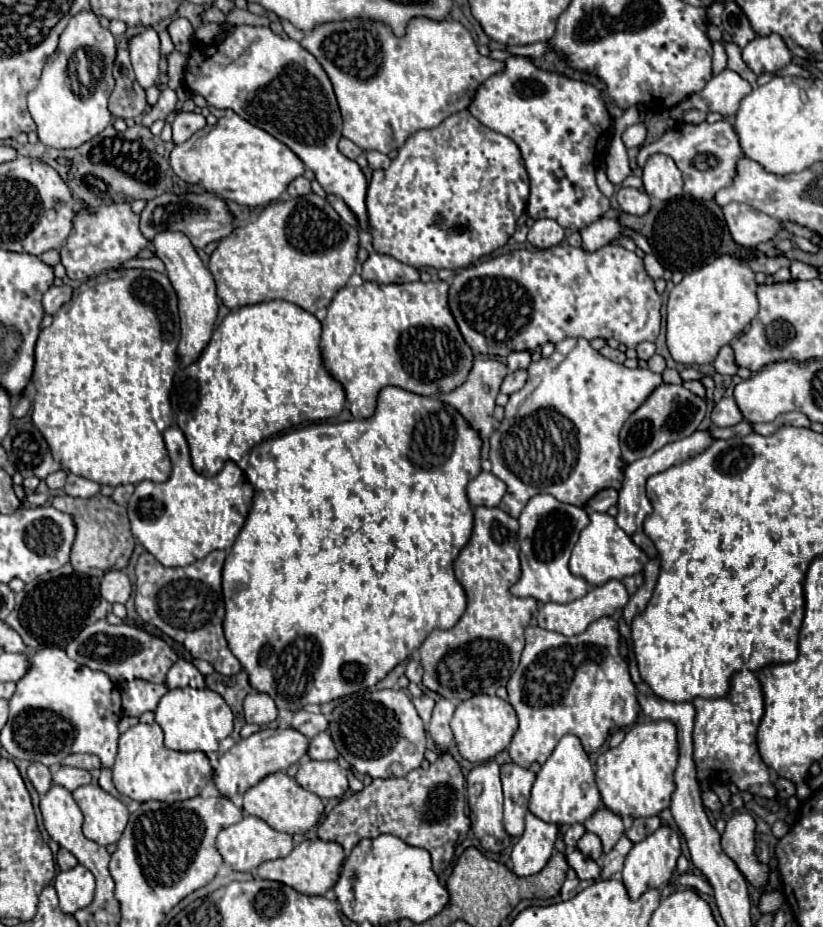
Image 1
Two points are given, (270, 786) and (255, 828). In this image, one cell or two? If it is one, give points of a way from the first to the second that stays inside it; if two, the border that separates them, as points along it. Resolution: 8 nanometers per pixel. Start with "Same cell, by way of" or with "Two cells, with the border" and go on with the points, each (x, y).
Two cells, with the border (244, 814), (259, 817), (259, 819), (265, 821), (275, 831), (282, 831), (295, 836)

